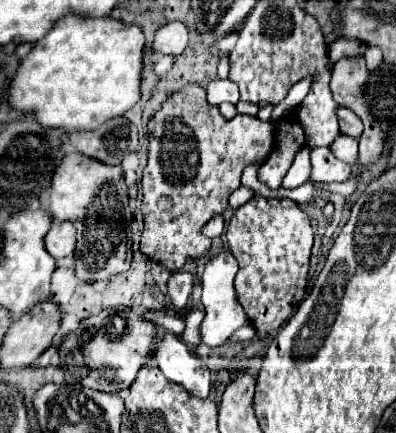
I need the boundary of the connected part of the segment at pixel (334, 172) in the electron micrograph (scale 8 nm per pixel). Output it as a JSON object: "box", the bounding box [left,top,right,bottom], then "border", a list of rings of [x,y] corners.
{"box":[310,146,352,182],"border":[[[326,146],[310,150],[310,162],[312,162],[310,180],[314,182],[344,182],[352,174],[352,166],[338,160]]]}

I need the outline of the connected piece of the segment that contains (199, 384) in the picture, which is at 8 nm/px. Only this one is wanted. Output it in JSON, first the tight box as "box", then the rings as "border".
{"box":[154,332,210,398],"border":[[[170,332],[156,334],[154,358],[170,382],[182,384],[190,394],[206,398],[210,392],[210,370],[208,366],[190,354],[184,342]]]}

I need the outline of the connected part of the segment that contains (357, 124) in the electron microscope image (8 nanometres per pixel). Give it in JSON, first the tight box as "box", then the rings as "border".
{"box":[336,108,362,138],"border":[[[338,108],[336,110],[338,122],[340,122],[340,132],[358,138],[362,134],[362,120],[348,108]]]}

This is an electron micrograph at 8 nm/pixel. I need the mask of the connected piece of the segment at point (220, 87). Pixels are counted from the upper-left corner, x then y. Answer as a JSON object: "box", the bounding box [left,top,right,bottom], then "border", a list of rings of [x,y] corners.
{"box":[206,78,240,106],"border":[[[216,78],[212,80],[208,86],[206,86],[206,92],[208,92],[208,102],[212,106],[218,106],[222,102],[232,102],[236,104],[240,100],[240,94],[238,94],[238,86],[232,82],[232,80],[222,80],[222,78]]]}

